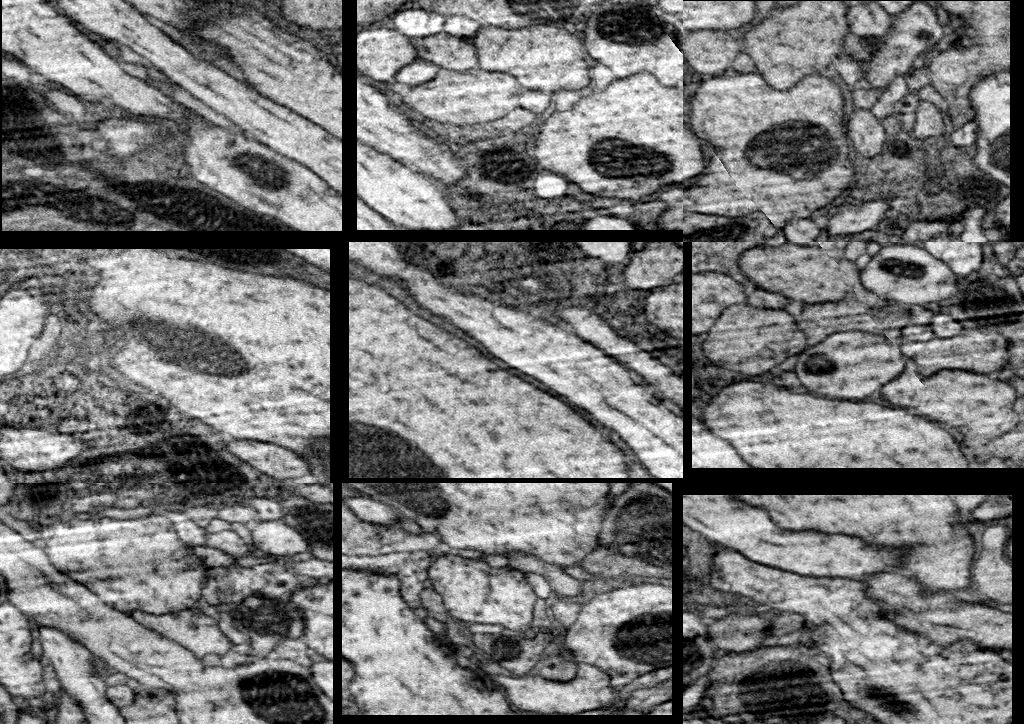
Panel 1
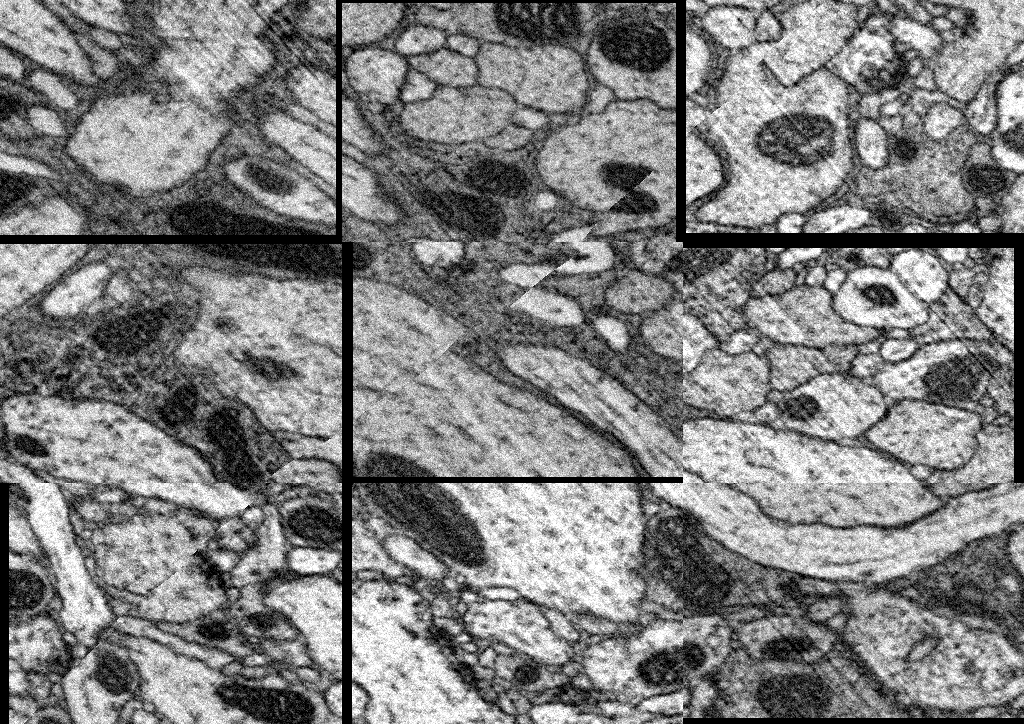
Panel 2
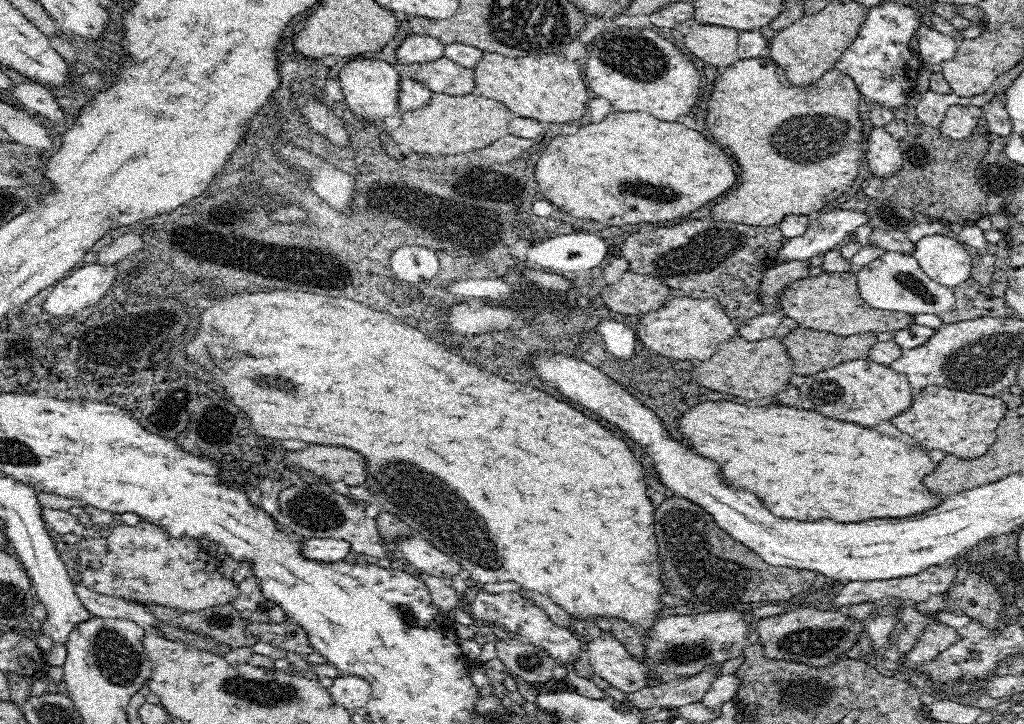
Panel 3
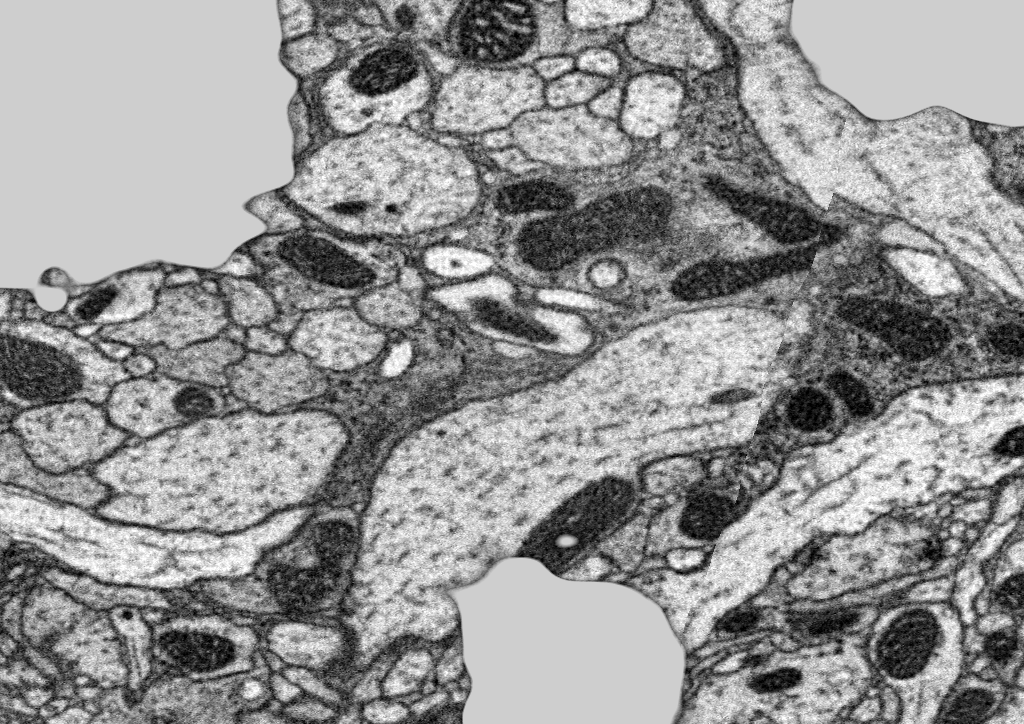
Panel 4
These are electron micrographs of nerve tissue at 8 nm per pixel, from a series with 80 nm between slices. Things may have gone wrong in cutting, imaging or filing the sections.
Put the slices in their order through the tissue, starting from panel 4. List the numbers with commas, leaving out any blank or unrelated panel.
4, 3, 2, 1

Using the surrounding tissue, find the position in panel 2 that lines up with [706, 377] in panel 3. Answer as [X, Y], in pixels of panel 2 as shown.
[684, 393]

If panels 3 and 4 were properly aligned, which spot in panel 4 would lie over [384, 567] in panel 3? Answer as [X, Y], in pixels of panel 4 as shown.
[636, 577]

